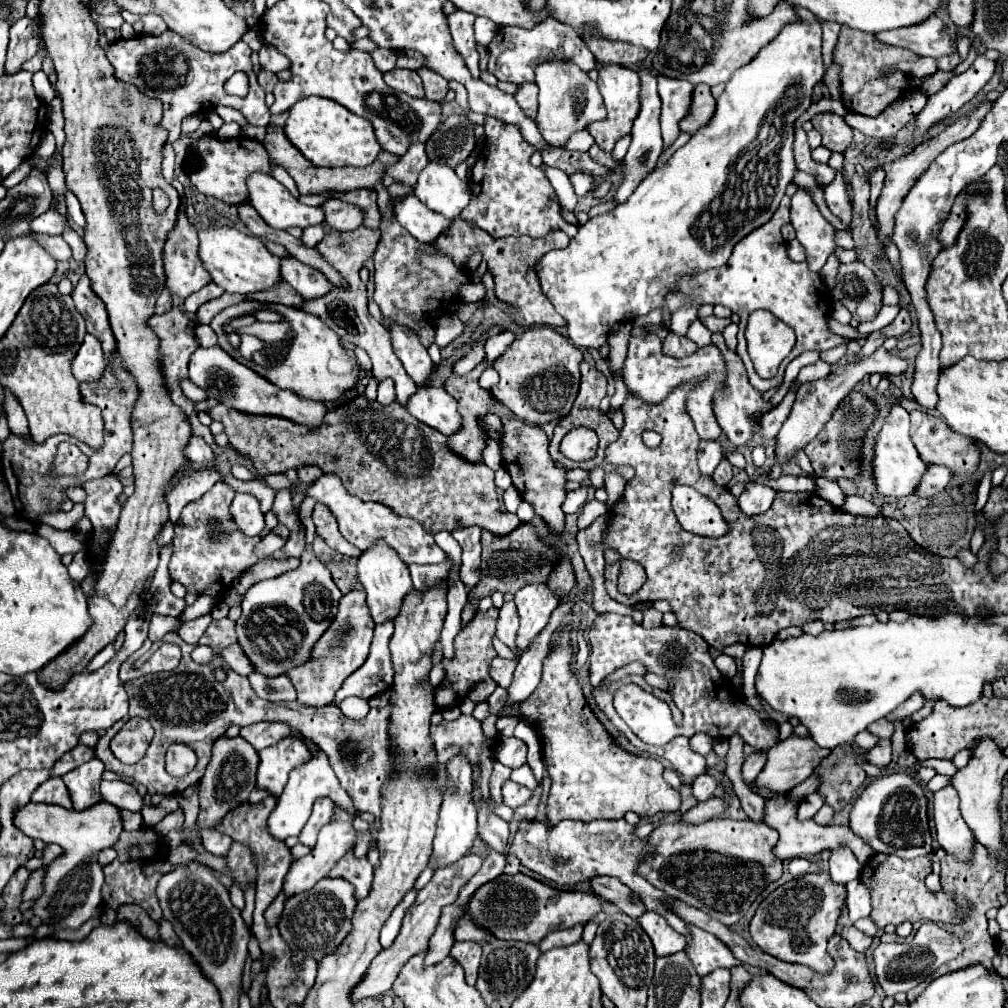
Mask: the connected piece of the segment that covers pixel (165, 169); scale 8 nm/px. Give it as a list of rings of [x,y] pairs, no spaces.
[[[170,144],[164,146],[164,162],[162,162],[162,174],[168,182],[172,182],[174,176],[174,148]]]

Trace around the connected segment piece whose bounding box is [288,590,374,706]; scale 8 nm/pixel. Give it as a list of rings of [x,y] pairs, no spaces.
[[[352,590],[342,596],[342,600],[338,602],[338,614],[334,616],[330,628],[322,634],[318,644],[314,644],[310,660],[288,672],[288,678],[298,692],[298,702],[308,706],[328,706],[342,682],[366,662],[372,632],[374,620],[370,620],[370,610],[366,608],[366,594],[362,590]]]

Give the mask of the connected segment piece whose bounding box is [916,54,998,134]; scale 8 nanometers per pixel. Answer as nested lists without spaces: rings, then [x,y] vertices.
[[[984,54],[976,58],[976,62],[962,72],[960,76],[954,76],[938,94],[928,98],[926,108],[916,118],[916,134],[926,134],[928,128],[932,128],[936,122],[944,120],[946,116],[954,116],[966,102],[970,102],[994,76],[998,64],[988,60]]]

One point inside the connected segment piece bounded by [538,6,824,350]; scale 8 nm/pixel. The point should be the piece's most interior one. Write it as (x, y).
(685, 218)

